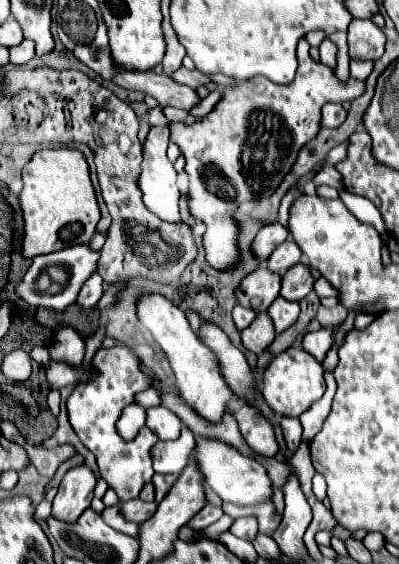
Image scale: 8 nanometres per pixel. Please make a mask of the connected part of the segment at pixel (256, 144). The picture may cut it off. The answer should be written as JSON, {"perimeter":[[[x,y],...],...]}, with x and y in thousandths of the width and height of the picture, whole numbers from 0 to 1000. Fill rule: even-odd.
{"perimeter":[[[752,69],[752,115],[732,147],[692,151],[667,137],[632,137],[591,154],[561,154],[556,179],[511,211],[484,222],[439,216],[426,223],[426,248],[466,278],[466,307],[476,314],[471,367],[481,385],[516,399],[506,420],[516,463],[546,480],[586,477],[602,466],[602,402],[586,388],[586,374],[607,360],[602,339],[622,339],[622,332],[697,332],[732,300],[752,261],[792,243],[807,186],[837,176],[857,176],[857,183],[882,179],[917,161],[917,147],[902,140],[872,137],[867,147],[852,144],[842,126],[787,108],[772,87],[772,73]],[[531,303],[561,310],[561,317],[591,332],[581,353],[551,353],[551,346],[521,339],[521,310],[531,310]]]}

